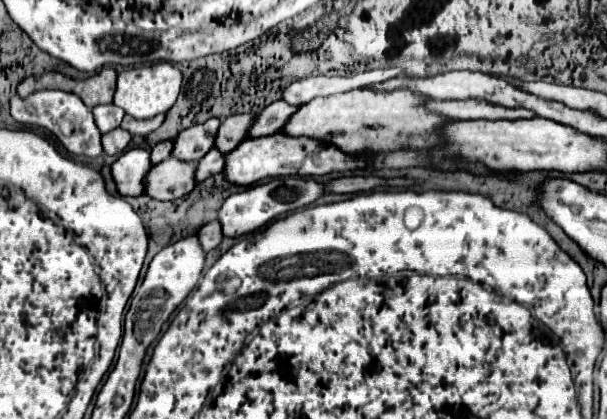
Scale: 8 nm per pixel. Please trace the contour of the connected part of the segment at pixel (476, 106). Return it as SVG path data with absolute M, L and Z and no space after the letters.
M443 100L429 102L429 108L455 120L519 120L537 116L527 108L505 108L499 104L489 104L487 100Z

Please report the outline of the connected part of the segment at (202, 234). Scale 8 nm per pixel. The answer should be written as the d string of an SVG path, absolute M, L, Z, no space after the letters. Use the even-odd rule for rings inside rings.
M213 220L209 224L205 224L201 230L199 230L199 240L203 244L203 250L209 252L213 248L217 248L223 240L223 232L221 232L221 222L219 220Z

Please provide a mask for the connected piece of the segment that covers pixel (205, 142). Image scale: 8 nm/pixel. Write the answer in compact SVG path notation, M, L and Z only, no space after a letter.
M211 118L205 124L197 124L183 130L175 138L173 156L185 162L199 162L213 148L213 136L217 136L219 126L221 126L221 120Z

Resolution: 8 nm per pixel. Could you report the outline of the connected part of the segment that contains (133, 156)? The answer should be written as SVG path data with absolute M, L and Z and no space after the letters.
M131 148L111 166L121 196L145 194L145 176L153 166L149 156L151 152L147 148Z

